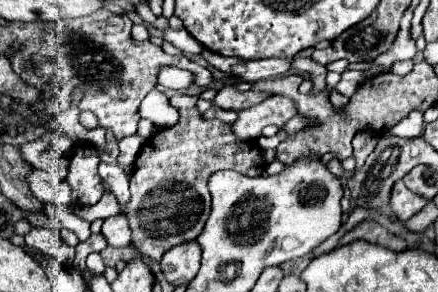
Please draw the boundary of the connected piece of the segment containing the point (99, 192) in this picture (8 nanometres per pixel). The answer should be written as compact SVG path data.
M79 142L73 148L66 182L71 186L71 196L78 204L93 205L103 196L105 184L97 174L99 156L89 142Z

